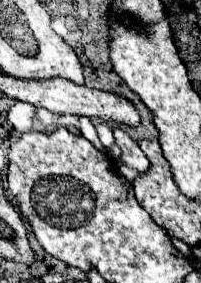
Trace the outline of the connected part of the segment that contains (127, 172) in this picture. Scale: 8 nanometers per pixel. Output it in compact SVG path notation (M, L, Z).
M114 126L114 136L116 136L116 144L122 150L122 154L116 158L116 168L126 180L134 182L138 174L148 170L150 162L140 150L140 146L136 146L136 142L130 138L130 134L122 126Z

